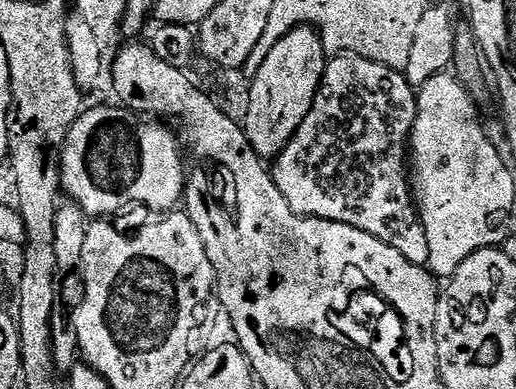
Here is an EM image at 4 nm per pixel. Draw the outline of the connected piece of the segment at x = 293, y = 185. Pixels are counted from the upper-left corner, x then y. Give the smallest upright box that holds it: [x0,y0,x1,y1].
[271,57,429,265]

